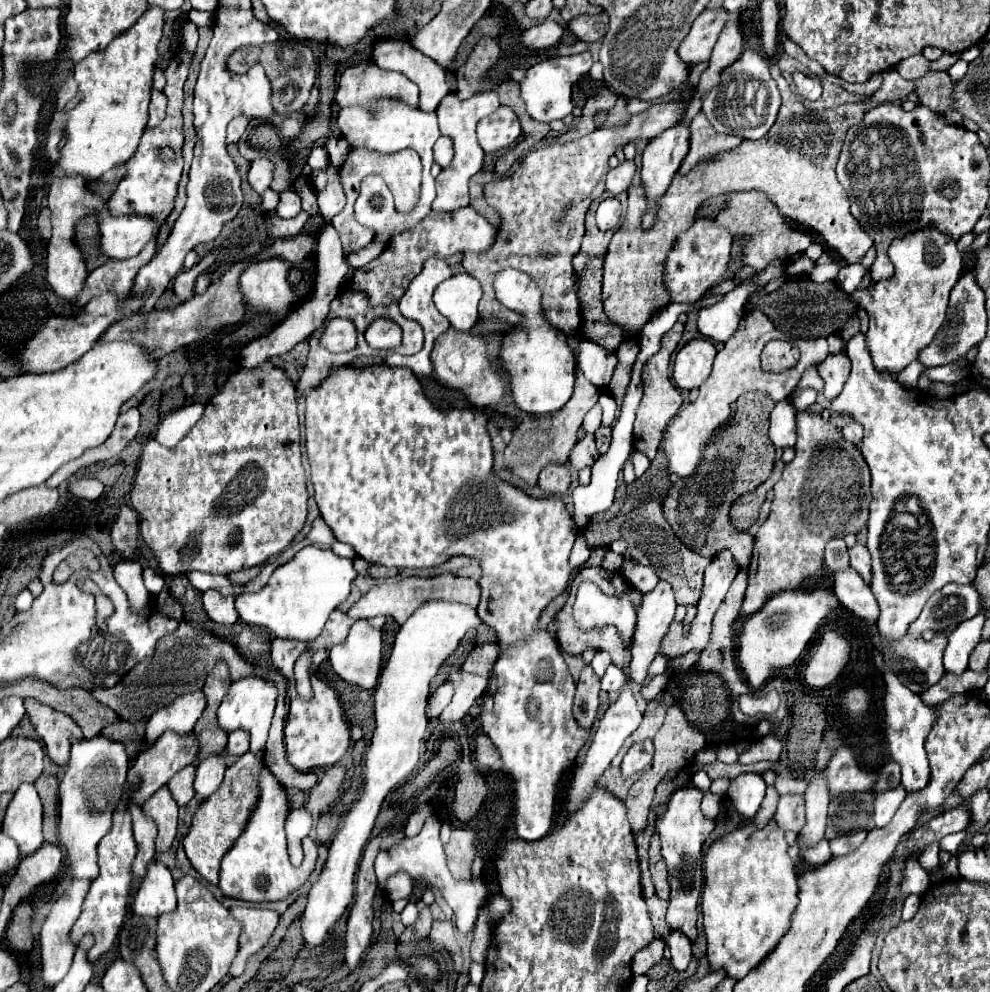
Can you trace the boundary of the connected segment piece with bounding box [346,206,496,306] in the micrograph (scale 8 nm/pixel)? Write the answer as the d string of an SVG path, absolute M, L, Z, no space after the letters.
M470 206L458 212L442 212L442 214L430 212L428 218L418 222L418 226L414 226L412 230L404 230L404 234L392 238L392 242L382 252L382 256L354 270L350 280L346 282L346 288L350 288L352 292L366 294L370 306L378 306L378 304L390 306L404 296L408 284L422 270L424 262L430 256L448 258L464 252L482 252L492 246L494 238L496 238L496 228Z

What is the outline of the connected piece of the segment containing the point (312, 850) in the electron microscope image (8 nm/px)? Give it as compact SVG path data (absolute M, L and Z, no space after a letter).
M268 768L260 770L258 786L260 786L260 796L252 810L252 816L248 818L246 828L240 834L240 838L222 858L218 886L224 892L224 896L238 898L238 900L248 900L248 902L286 900L288 894L298 890L314 872L316 860L318 860L318 846L310 836L306 836L302 840L304 860L298 868L292 866L292 862L288 860L286 834L284 834L284 822L290 812L286 790Z

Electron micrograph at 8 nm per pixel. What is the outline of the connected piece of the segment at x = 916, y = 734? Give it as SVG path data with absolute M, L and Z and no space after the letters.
M886 668L884 682L886 682L886 696L884 696L886 748L888 748L890 758L896 760L902 768L902 786L906 788L906 792L916 792L916 790L922 790L930 782L928 756L924 752L924 742L926 742L928 730L932 728L932 722L936 720L936 706L924 704L918 694L912 694L906 686L902 686L890 668Z

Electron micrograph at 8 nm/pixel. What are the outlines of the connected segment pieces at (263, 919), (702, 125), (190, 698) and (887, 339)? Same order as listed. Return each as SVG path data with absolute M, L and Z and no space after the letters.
M232 908L230 912L244 924L244 930L240 934L240 950L230 966L230 976L240 976L248 958L270 940L274 928L278 926L278 914L274 910L262 908Z
M698 112L696 118L690 122L690 130L692 130L690 152L680 166L680 170L684 170L684 172L692 170L700 160L704 160L708 156L714 156L722 150L732 150L742 142L742 138L718 134L712 126L708 126L708 120L704 118L702 112Z
M190 692L176 698L172 704L160 708L146 726L146 742L156 742L162 732L174 730L176 734L190 734L196 720L204 712L204 692Z
M924 228L920 232L908 234L902 240L894 240L892 246L888 248L888 256L896 268L896 274L890 280L876 282L876 286L872 286L872 288L854 290L850 296L854 298L856 304L864 306L870 316L866 344L868 344L868 352L872 356L876 370L896 374L918 358L918 352L932 342L932 336L936 336L938 328L942 326L946 308L948 308L950 290L954 288L954 284L958 282L958 278L962 274L962 254L958 252L956 242L950 240L946 234L938 232L936 228Z

